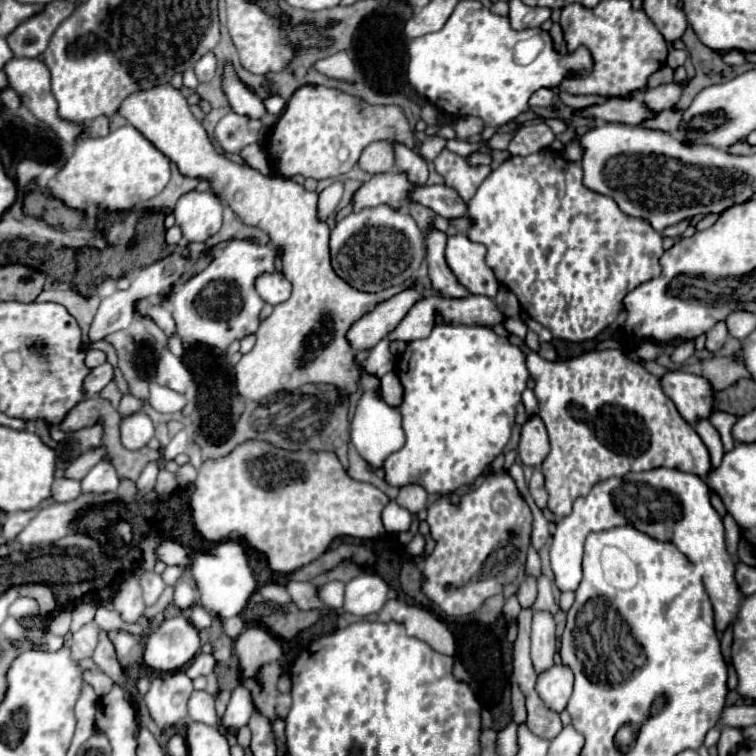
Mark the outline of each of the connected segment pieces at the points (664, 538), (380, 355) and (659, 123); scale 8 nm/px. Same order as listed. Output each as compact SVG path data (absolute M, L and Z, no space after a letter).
M655 468L655 470L639 472L639 474L629 472L627 476L609 478L605 482L599 482L591 488L591 492L587 496L577 498L573 504L573 512L569 516L561 518L561 522L557 524L557 530L551 538L551 548L549 548L551 568L555 572L555 584L561 592L577 590L577 586L581 582L581 550L583 550L587 534L591 530L597 532L597 530L609 530L615 526L633 526L633 528L649 534L651 538L657 538L661 542L673 542L699 568L699 572L703 576L705 590L709 594L713 610L715 610L715 628L719 632L725 632L737 620L737 614L739 614L739 608L741 608L745 596L743 596L741 588L735 584L735 564L725 548L723 520L709 502L709 486L703 478L699 478L695 474L671 470L671 468Z
M379 342L377 346L371 348L371 354L363 362L363 368L367 374L373 374L377 378L381 378L385 372L393 370L393 356L389 354L387 342Z
M671 108L671 110L663 110L659 112L655 118L651 120L643 120L643 128L651 128L651 130L663 130L663 132L677 132L679 130L679 124L683 120L683 110L677 110L677 108Z

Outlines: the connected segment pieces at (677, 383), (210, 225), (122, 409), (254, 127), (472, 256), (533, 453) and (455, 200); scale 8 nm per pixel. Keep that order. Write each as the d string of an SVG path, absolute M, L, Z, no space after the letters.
M673 370L661 378L665 394L673 400L679 414L695 424L707 420L713 414L713 396L715 388L705 376L689 374L683 370Z
M187 192L179 198L173 216L187 244L205 242L221 228L223 202L213 192Z
M125 394L117 406L117 412L119 416L131 416L131 412L141 412L143 410L143 400L131 396L131 394Z
M235 112L223 116L215 128L215 140L225 152L239 152L247 144L259 140L263 132L261 120L251 120L249 116L239 116Z
M457 234L447 238L445 260L453 274L457 276L459 284L465 286L471 294L483 294L493 298L497 294L499 282L495 280L495 272L485 264L483 244L475 244L467 240L467 236Z
M535 416L523 424L521 442L519 442L519 456L521 456L523 464L537 468L543 464L547 454L549 454L547 430L545 430L541 418Z
M445 184L441 186L419 186L413 192L413 200L431 208L435 214L453 220L463 218L467 214L467 202L455 192L455 188L449 188Z

